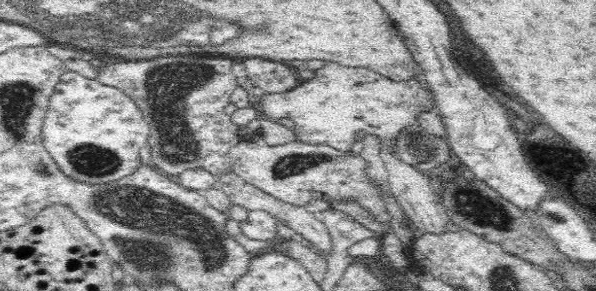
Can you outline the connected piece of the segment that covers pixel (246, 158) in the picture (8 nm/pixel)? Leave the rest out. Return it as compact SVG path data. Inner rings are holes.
M252 134L241 138L233 147L227 150L231 161L231 170L244 182L252 184L262 192L276 200L288 202L294 206L304 206L313 199L344 200L344 198L357 198L362 205L368 207L380 221L390 226L390 217L381 192L375 186L366 168L368 163L359 154L345 154L329 146L306 144L294 141L284 145L270 146L261 135Z

